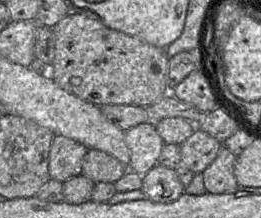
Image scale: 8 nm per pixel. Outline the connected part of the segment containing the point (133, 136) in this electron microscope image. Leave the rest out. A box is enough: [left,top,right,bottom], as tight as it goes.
[125,122,163,175]

